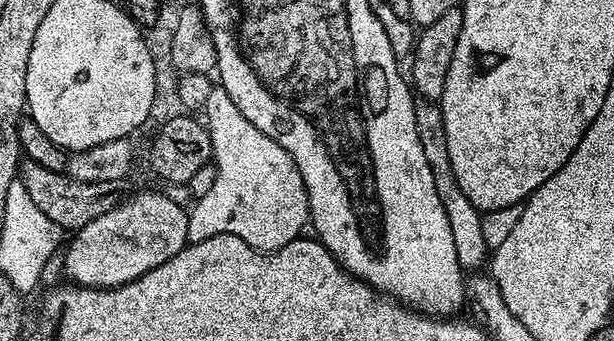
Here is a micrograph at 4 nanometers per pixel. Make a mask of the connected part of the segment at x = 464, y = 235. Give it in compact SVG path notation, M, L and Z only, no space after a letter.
M418 105L415 106L414 112L416 113L416 129L420 133L420 149L424 149L424 161L428 161L428 169L432 169L432 181L436 184L440 205L444 205L444 214L448 216L457 260L460 261L463 270L479 270L487 264L490 253L490 248L484 241L483 212L474 208L472 201L464 197L464 189L456 185L456 173L452 173L452 161L448 161L448 137L444 133L442 108L438 105Z

